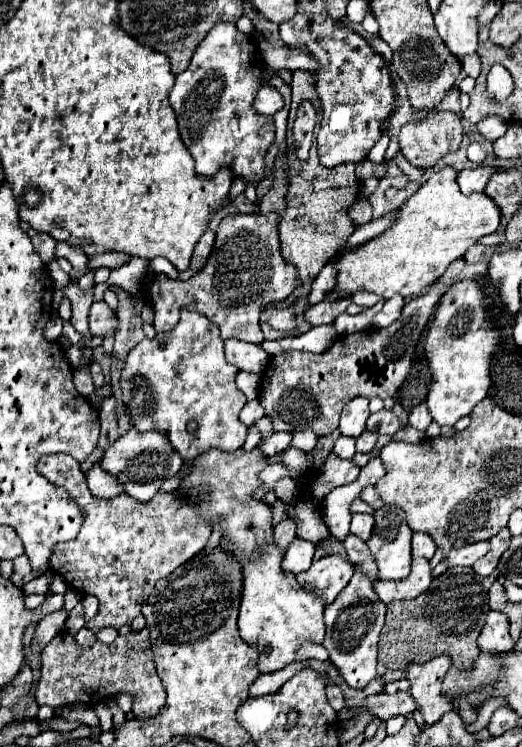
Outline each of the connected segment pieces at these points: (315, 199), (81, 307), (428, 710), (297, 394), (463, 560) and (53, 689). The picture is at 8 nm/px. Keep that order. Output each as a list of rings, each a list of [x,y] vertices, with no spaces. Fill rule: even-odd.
[[[296,70],[292,80],[292,106],[288,116],[288,134],[286,134],[286,154],[288,154],[288,192],[286,192],[286,212],[280,216],[280,246],[282,256],[298,268],[300,286],[286,298],[286,304],[296,306],[296,330],[290,336],[300,336],[310,330],[310,324],[304,320],[304,310],[308,306],[306,298],[310,292],[310,284],[318,276],[318,272],[346,246],[346,240],[354,232],[354,222],[348,216],[350,204],[360,194],[360,182],[354,176],[354,166],[340,164],[336,168],[324,168],[316,154],[310,156],[308,162],[296,158],[292,148],[292,122],[302,100],[312,100],[320,106],[320,98],[314,92],[314,74],[308,70]]]
[[[70,282],[64,288],[64,296],[72,302],[72,326],[86,338],[86,342],[92,338],[90,334],[86,334],[86,316],[90,310],[90,304],[94,302],[94,288],[88,290],[80,290],[78,282]]]
[[[438,656],[426,664],[410,664],[406,668],[410,694],[420,704],[420,714],[428,726],[440,722],[442,714],[454,710],[454,704],[442,694],[442,678],[446,676],[446,670],[450,666],[450,658]]]
[[[460,258],[446,270],[446,274],[430,286],[430,292],[424,296],[412,298],[404,310],[400,320],[392,322],[386,328],[368,328],[364,332],[340,336],[334,346],[322,354],[312,352],[284,352],[272,356],[270,366],[262,378],[260,402],[266,416],[272,418],[272,428],[276,432],[296,432],[296,430],[312,430],[316,436],[326,436],[338,428],[338,420],[342,408],[356,396],[362,398],[388,398],[394,396],[402,386],[404,378],[410,372],[412,356],[416,344],[434,312],[434,306],[442,298],[442,294],[454,284],[464,268],[464,260]]]
[[[476,542],[470,546],[464,546],[460,550],[452,550],[446,560],[442,560],[434,568],[434,578],[438,578],[448,566],[472,566],[476,560],[480,560],[488,552],[488,542]]]
[[[146,628],[142,632],[128,632],[126,636],[118,636],[112,644],[96,642],[92,648],[78,646],[72,634],[62,632],[44,648],[42,678],[36,690],[36,702],[40,706],[48,704],[58,708],[78,702],[92,708],[94,702],[104,702],[112,694],[124,692],[134,696],[132,712],[138,720],[152,718],[166,704],[166,690],[156,674]]]

